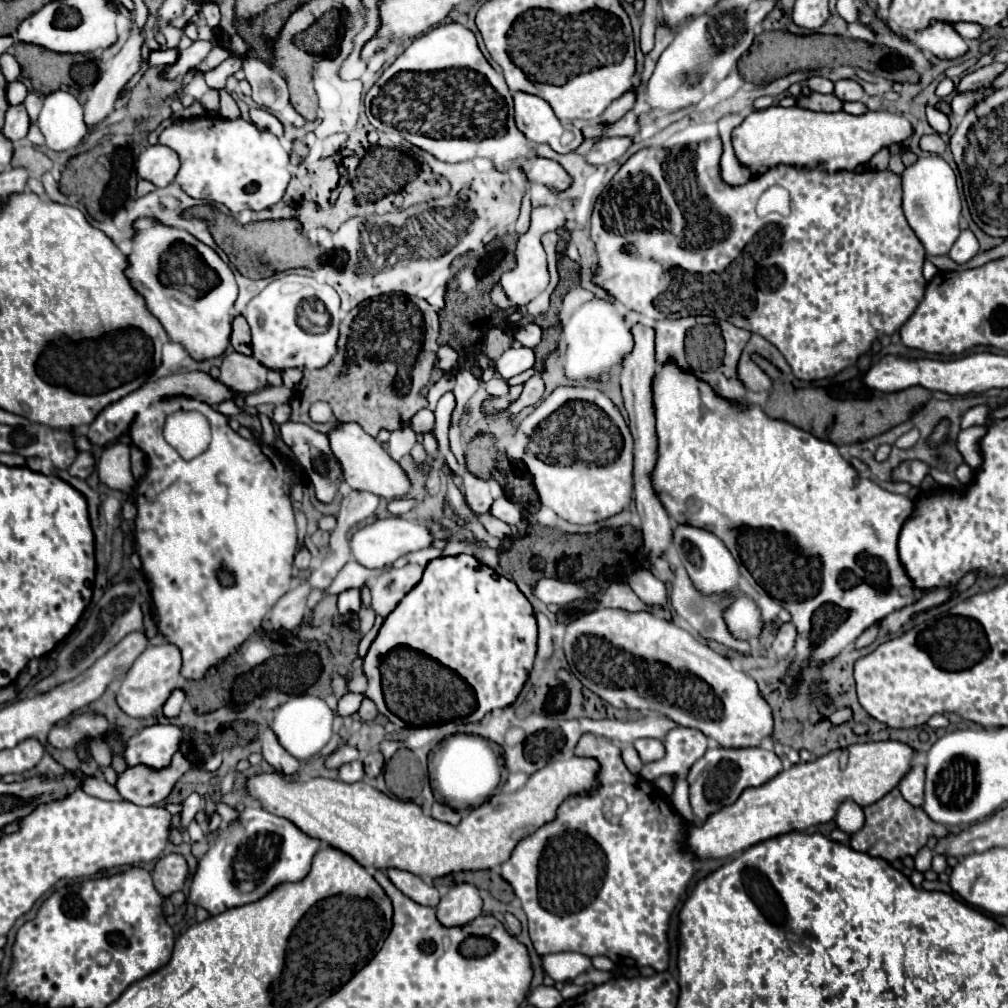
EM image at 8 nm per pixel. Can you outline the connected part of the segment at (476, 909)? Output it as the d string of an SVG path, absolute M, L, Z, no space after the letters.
M456 884L436 906L444 926L464 926L482 914L482 896L472 884Z

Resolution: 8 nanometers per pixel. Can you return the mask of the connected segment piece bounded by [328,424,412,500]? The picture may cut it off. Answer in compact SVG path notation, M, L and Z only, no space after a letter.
M342 424L338 430L328 432L328 436L330 436L332 452L340 460L344 480L350 488L366 490L366 492L372 492L386 500L404 498L410 492L412 482L410 482L408 474L404 472L404 468L376 442L376 438L366 434L358 424Z

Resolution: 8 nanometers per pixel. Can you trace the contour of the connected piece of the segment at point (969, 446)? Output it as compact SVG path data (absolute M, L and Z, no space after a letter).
M972 426L972 428L966 428L958 434L956 438L956 448L958 452L962 454L964 462L972 468L978 468L982 464L982 458L980 458L980 438L986 434L986 428L984 426Z

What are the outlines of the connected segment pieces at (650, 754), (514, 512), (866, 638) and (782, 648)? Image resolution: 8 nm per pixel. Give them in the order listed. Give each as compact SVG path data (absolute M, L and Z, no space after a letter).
M644 738L644 740L636 740L634 742L634 748L640 756L640 760L644 764L650 764L650 762L656 762L664 756L664 746L660 740L650 740L650 738Z
M506 498L494 500L494 504L490 508L490 514L496 516L496 518L500 518L502 522L506 522L510 526L522 526L522 522L524 522L524 516L518 510L518 506L514 502L506 500Z
M874 624L870 626L868 630L864 630L864 634L856 640L856 648L862 648L862 646L868 646L874 642L874 638L878 636L878 630L880 630L880 624Z
M784 622L774 640L772 640L772 646L770 650L776 654L776 656L788 656L792 650L794 650L794 642L796 642L796 630L794 630L794 624L792 622Z

